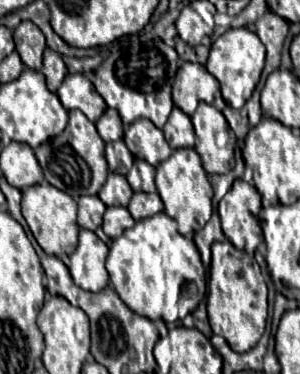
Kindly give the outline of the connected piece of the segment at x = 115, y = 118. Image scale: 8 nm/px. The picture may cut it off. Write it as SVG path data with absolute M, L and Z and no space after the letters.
M113 108L105 110L103 116L101 116L95 124L97 124L99 136L101 136L105 142L115 142L115 140L121 140L121 138L123 138L123 124L121 124L119 114L117 114Z

